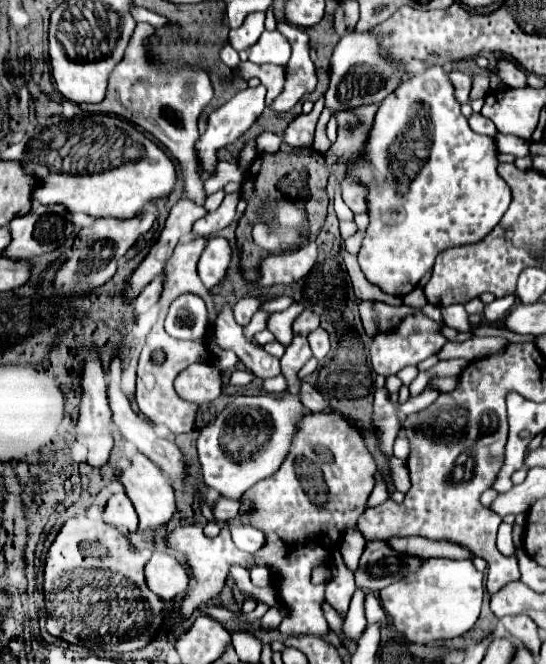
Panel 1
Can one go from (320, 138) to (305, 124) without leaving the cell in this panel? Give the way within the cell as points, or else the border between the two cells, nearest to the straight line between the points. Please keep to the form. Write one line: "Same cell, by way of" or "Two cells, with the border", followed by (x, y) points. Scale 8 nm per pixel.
Two cells, with the border (312, 148), (316, 125), (325, 107)

